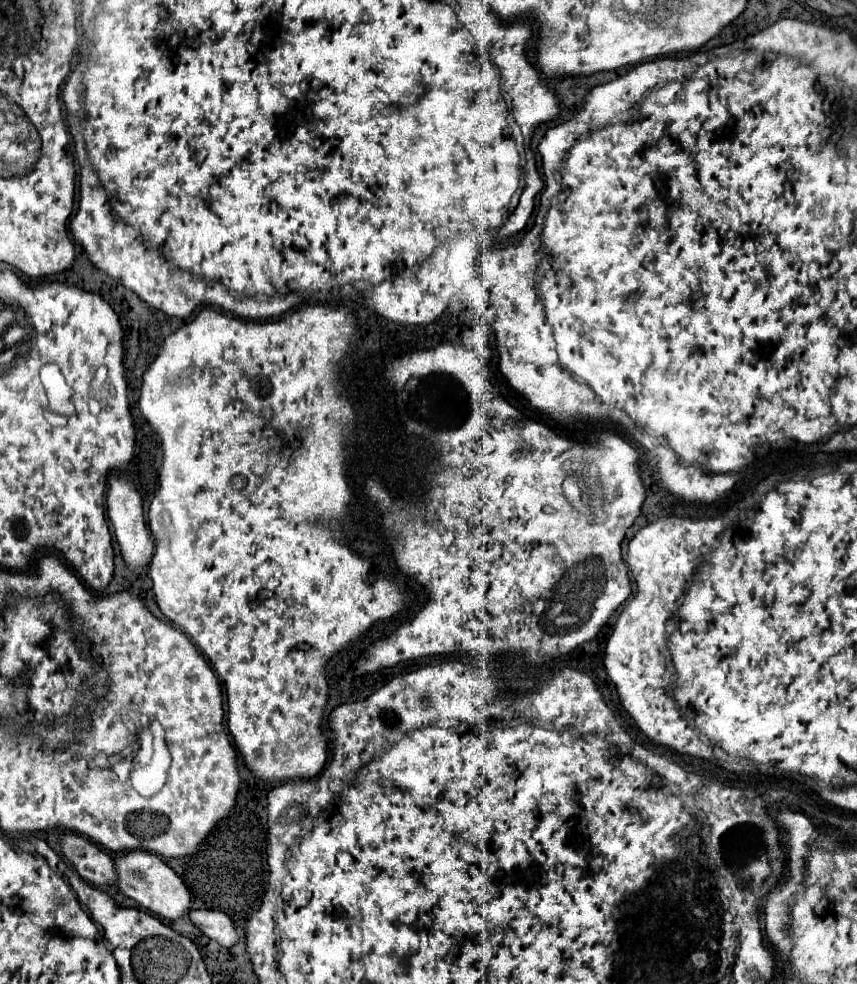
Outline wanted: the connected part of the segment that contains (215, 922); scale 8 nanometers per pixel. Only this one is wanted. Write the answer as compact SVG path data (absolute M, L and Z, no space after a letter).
M191 910L189 918L205 936L215 940L223 948L233 948L239 942L233 920L221 910Z

